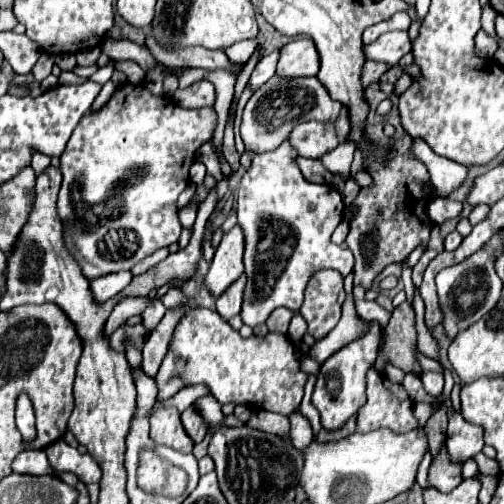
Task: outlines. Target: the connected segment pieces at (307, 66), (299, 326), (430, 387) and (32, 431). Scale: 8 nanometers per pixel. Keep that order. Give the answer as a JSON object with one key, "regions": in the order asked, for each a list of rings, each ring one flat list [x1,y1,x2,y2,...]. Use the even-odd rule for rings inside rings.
{"regions":[[[295,39,281,47,277,75,285,79,313,77,319,71,319,53,311,39]],[[297,313,293,319,291,319,291,325,289,325,289,335,293,341,299,341,303,337,303,333,307,331,307,323,305,319]],[[423,373,421,375,423,387,431,397,439,397,443,393,443,375,441,373]],[[21,394,16,403,15,421,17,427,19,427,19,433,25,441,33,441,35,435,37,435,37,429,35,429,35,415,33,415,33,407,30,399,27,395]]]}

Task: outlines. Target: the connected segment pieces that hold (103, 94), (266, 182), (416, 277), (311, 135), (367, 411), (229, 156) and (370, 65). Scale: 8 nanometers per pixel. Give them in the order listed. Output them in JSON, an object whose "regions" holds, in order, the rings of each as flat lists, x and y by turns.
{"regions":[[[111,80,105,83,92,104,91,112,95,112,102,108,110,100,115,90,116,87]],[[285,141,277,149,267,151,267,153,257,153,253,157,251,167,241,179,239,187,239,197,237,197,237,219,239,227,243,229,245,235,245,275,247,275,247,287,245,287,245,297,243,297,243,309,241,317,243,323,249,327,255,327,259,323,265,323,269,313,275,307,285,305,291,311,299,311,303,303,303,293,305,287,311,279,313,273,333,267,343,273,343,277,353,269,353,255,347,247,341,245,331,245,331,233,343,219,343,199,333,189,333,185,317,185,309,183,301,169,295,165,295,151,291,145]],[[427,249,427,251,421,255,419,263,413,267,413,283,415,283,415,287,419,287,419,285,421,285,421,281,423,281,423,271,427,269,429,261,431,261,435,255,437,255,437,253,435,253,433,249]],[[317,121,297,125,289,133,287,141,295,147,295,151,301,157,311,157,311,159,319,159,323,153,335,149,339,143,335,135,335,127]],[[375,369,367,373,367,401,357,411,357,431,363,431,363,425,385,425,397,433,411,431,419,425,403,385,393,383,391,387]],[[231,119,226,124,222,145,223,154,232,168,232,174,235,173,240,167,240,154,235,148,233,128,233,120]],[[365,61,363,71,361,71,361,85,363,85,363,87,369,87,371,83,377,83,379,77,381,77,387,69,389,69,387,65,377,65,375,61]]]}

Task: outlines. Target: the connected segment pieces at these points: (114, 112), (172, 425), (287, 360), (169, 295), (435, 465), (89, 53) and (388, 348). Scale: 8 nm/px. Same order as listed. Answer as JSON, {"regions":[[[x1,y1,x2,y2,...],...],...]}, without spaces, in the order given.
{"regions":[[[123,85,115,91,113,99,97,113,93,115,85,115,85,121,81,121,81,125,77,125,77,129,73,131,63,155,61,155,61,173,63,173,63,183,61,183,61,191,59,191,59,199,57,199,57,213,63,219,65,225,65,245,71,251,73,259,77,261,77,265,81,267,85,279,95,279,107,273,117,273,123,269,131,269,135,263,139,263,139,259,145,259,145,255,151,255,153,251,161,249,161,247,169,247,171,243,175,243,179,239,181,233,181,223,177,217,177,197,179,193,187,187,189,183,189,167,195,161,195,151,211,139,213,129,217,123,217,115,213,111,213,107,203,107,203,109,183,109,171,101,167,101,165,97,155,97,151,95,143,85]],[[161,409,151,415,151,439,157,445,171,447,179,453,191,453,193,441,185,433,177,409]],[[205,307,183,313,173,329,167,355,155,377,159,397,165,399,189,385,207,385,221,403,251,403,255,407,289,415,299,407,307,375,299,371,293,343,287,335,269,333,265,337,241,337,229,323]],[[173,287,173,289,169,289,169,291,161,297,161,301,163,301,165,307,175,307,175,305,179,305,181,301,185,301,185,295,183,295,181,289]],[[443,445,439,449,439,453,433,457,431,461,431,467,429,467,429,485,435,487,437,491,443,491,443,493,449,493,453,491,461,481,461,469,463,469,463,463,461,461,453,461,447,453,447,447]],[[95,47,95,49,87,49,87,51,79,51,77,53,77,65,95,65,97,59,101,55,101,49]],[[405,301,393,309,391,321,385,327,383,341,377,353,375,369,379,373,385,371,385,365,395,365,405,373,421,373,421,367,415,361,413,347,417,343,415,337,415,313,413,307]]]}

